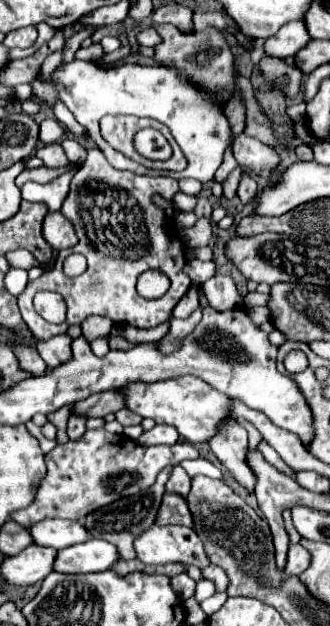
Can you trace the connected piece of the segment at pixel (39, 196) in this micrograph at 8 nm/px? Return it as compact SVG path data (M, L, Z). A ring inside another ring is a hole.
M77 168L69 174L63 174L59 178L55 178L53 182L47 184L37 184L37 182L27 182L21 192L25 200L33 200L33 202L43 202L47 204L47 208L51 212L59 212L61 204L69 192L69 180L73 178L73 174L77 172Z

